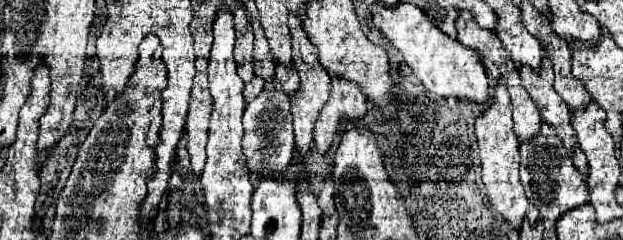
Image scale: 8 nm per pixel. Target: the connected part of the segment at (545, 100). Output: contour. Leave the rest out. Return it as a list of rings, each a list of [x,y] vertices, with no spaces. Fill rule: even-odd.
[[[543,56],[543,64],[539,72],[533,72],[527,66],[521,66],[521,82],[523,88],[529,92],[531,100],[537,104],[543,122],[547,122],[555,134],[563,140],[569,156],[573,158],[575,168],[585,176],[589,176],[589,164],[585,158],[585,152],[579,148],[575,130],[571,128],[571,114],[565,104],[565,100],[555,92],[553,88],[553,70],[547,56]]]

